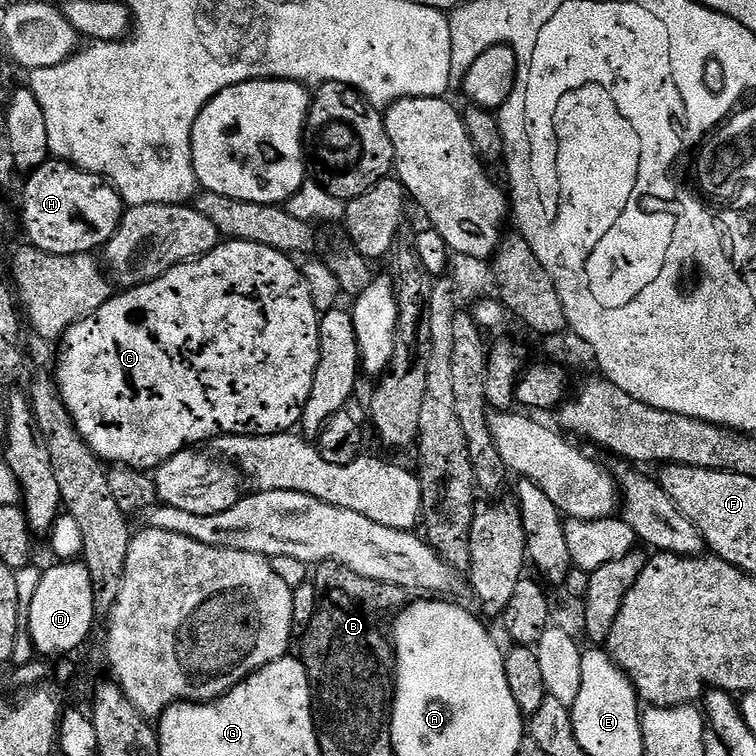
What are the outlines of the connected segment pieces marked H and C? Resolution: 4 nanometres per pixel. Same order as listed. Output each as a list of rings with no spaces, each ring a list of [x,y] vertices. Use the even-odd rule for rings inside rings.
[[[49,158],[33,172],[27,173],[25,180],[28,180],[24,184],[24,232],[28,235],[27,243],[46,254],[73,256],[83,252],[92,254],[103,249],[118,230],[120,219],[126,211],[124,201],[107,180],[83,172],[75,164],[66,164],[62,160]]]
[[[224,240],[208,256],[174,266],[156,280],[113,295],[98,309],[96,315],[87,316],[82,322],[70,326],[70,330],[62,337],[61,348],[58,348],[54,360],[54,379],[68,413],[76,423],[78,434],[82,434],[98,459],[112,466],[155,470],[174,454],[185,451],[189,446],[200,446],[203,440],[212,442],[218,436],[273,436],[279,432],[292,432],[299,425],[306,398],[310,398],[310,386],[314,382],[320,357],[318,334],[321,313],[316,311],[310,298],[310,286],[306,286],[301,265],[296,265],[292,260],[295,259],[289,253],[279,252],[270,246]]]

